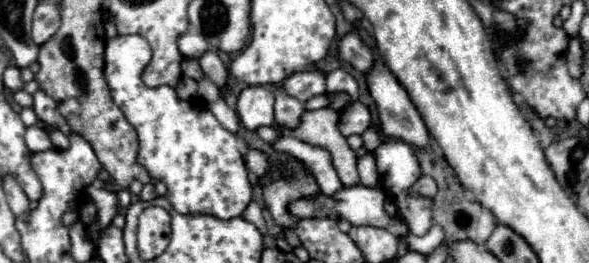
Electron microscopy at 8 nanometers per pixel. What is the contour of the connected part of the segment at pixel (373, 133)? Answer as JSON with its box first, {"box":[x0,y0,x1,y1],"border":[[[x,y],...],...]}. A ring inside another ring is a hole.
{"box":[361,126,381,152],"border":[[[369,126],[369,128],[361,134],[361,138],[363,138],[363,144],[365,144],[365,148],[367,148],[369,152],[373,152],[373,150],[381,144],[381,134],[379,134],[373,126]]]}

